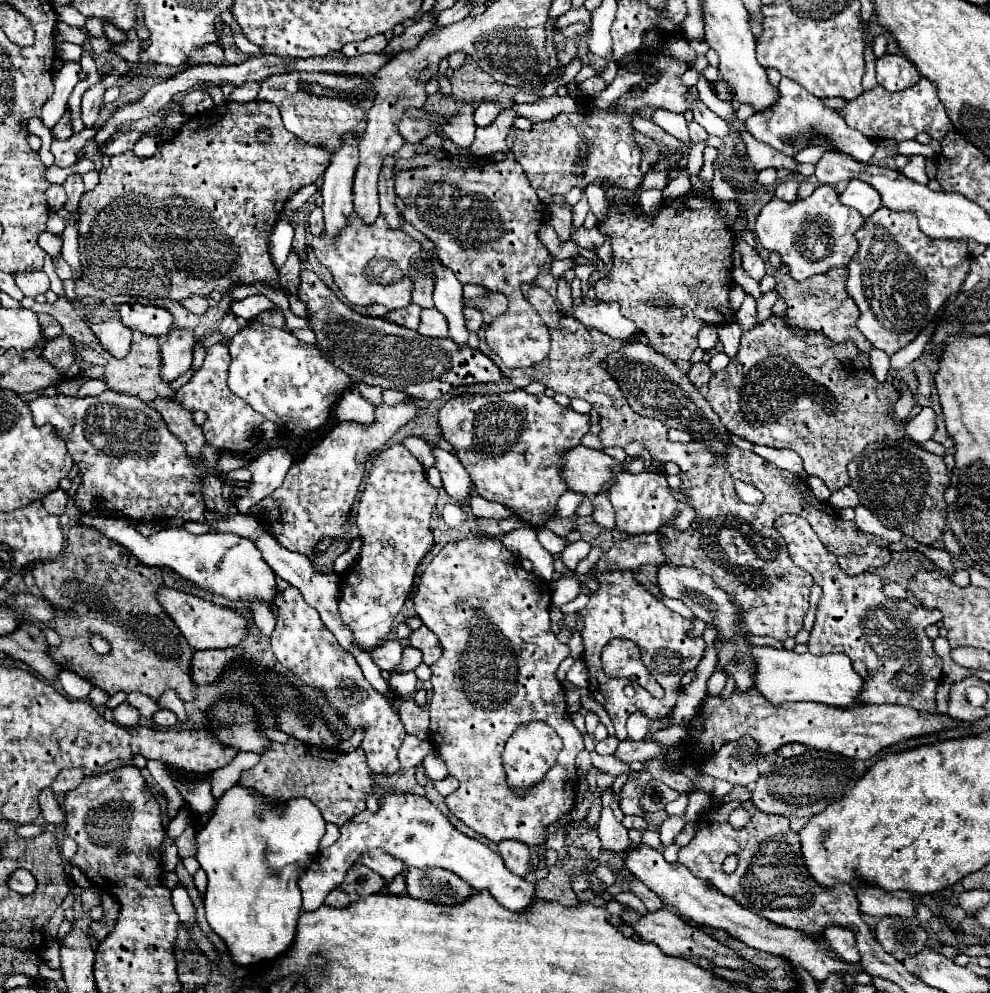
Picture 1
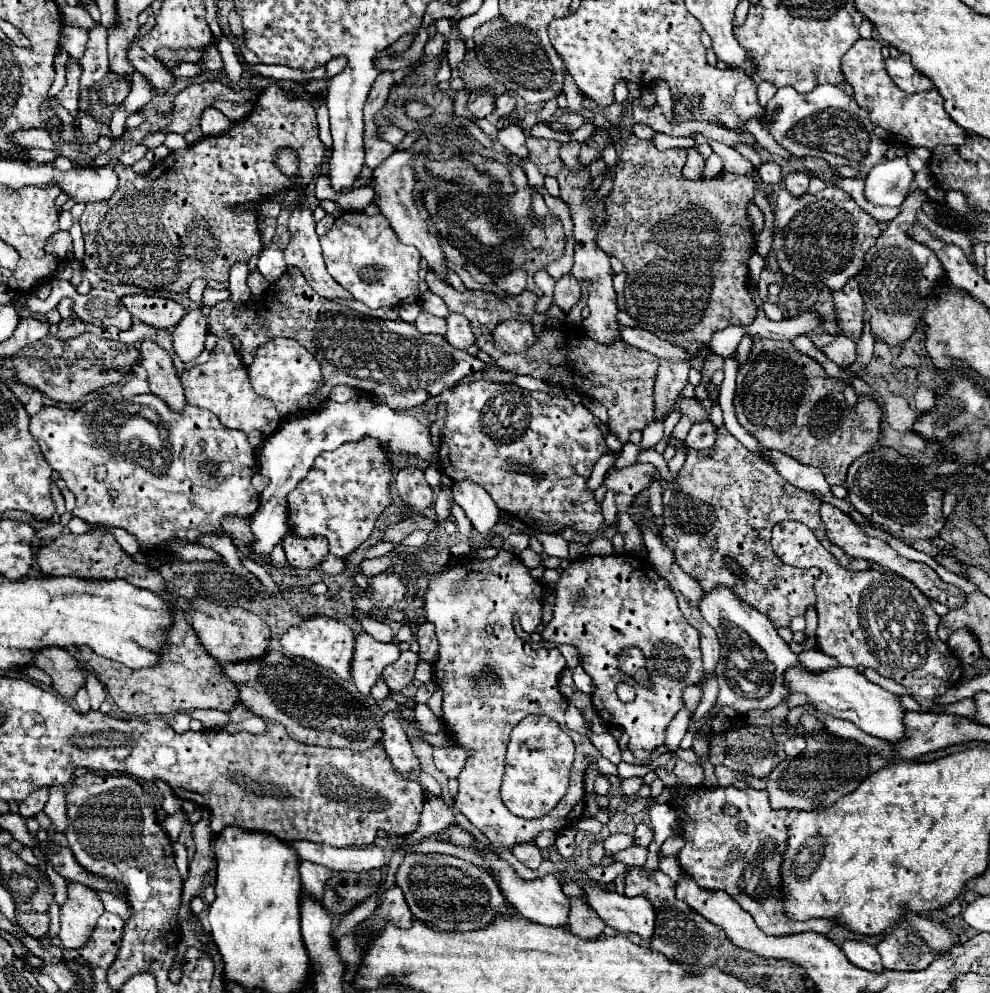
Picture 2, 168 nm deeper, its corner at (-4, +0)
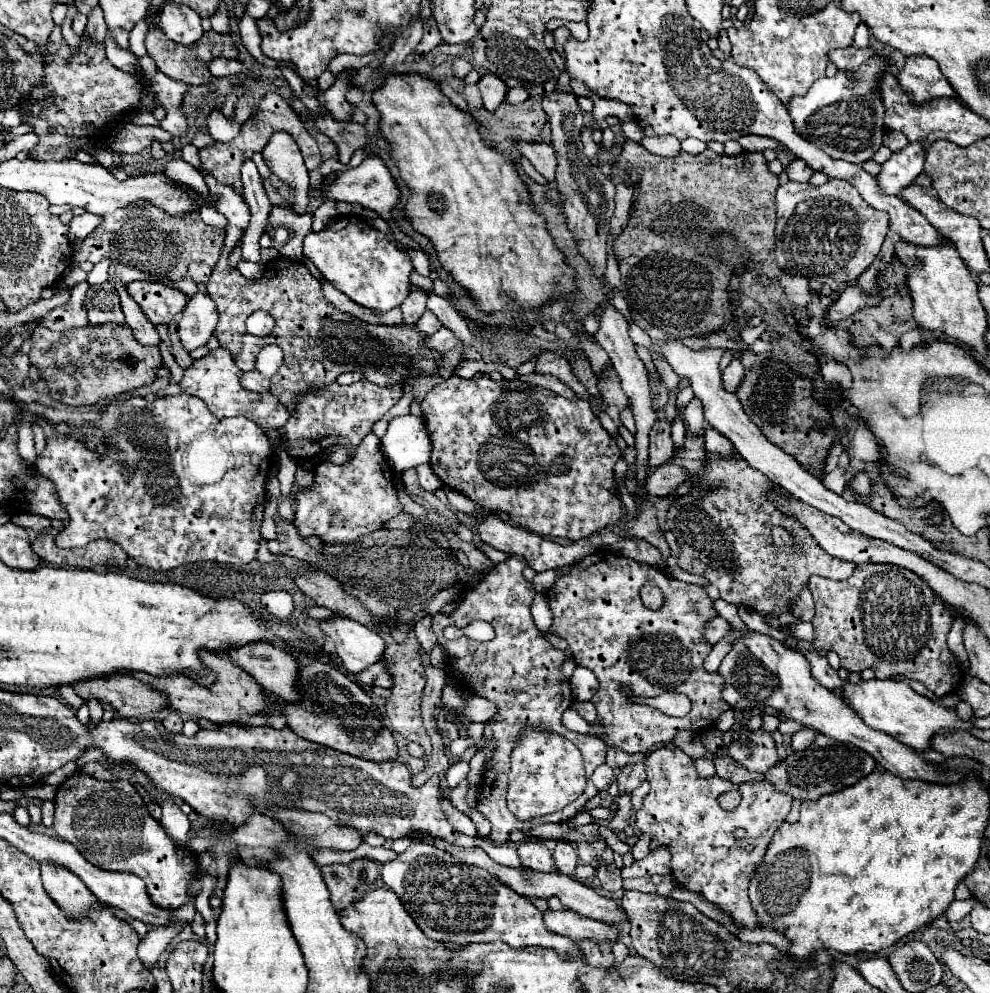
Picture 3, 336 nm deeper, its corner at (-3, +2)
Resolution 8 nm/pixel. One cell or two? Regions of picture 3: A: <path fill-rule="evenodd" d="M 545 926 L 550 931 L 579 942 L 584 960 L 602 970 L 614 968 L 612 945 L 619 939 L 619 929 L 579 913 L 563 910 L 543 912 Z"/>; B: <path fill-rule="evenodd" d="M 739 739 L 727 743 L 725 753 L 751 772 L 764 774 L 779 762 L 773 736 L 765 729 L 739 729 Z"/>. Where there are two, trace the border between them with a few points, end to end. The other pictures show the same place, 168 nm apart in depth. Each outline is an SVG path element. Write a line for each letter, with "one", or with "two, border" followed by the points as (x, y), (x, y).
A: two, border (578, 941), (588, 938), (598, 945), (602, 945), (607, 941), (611, 946)
B: one

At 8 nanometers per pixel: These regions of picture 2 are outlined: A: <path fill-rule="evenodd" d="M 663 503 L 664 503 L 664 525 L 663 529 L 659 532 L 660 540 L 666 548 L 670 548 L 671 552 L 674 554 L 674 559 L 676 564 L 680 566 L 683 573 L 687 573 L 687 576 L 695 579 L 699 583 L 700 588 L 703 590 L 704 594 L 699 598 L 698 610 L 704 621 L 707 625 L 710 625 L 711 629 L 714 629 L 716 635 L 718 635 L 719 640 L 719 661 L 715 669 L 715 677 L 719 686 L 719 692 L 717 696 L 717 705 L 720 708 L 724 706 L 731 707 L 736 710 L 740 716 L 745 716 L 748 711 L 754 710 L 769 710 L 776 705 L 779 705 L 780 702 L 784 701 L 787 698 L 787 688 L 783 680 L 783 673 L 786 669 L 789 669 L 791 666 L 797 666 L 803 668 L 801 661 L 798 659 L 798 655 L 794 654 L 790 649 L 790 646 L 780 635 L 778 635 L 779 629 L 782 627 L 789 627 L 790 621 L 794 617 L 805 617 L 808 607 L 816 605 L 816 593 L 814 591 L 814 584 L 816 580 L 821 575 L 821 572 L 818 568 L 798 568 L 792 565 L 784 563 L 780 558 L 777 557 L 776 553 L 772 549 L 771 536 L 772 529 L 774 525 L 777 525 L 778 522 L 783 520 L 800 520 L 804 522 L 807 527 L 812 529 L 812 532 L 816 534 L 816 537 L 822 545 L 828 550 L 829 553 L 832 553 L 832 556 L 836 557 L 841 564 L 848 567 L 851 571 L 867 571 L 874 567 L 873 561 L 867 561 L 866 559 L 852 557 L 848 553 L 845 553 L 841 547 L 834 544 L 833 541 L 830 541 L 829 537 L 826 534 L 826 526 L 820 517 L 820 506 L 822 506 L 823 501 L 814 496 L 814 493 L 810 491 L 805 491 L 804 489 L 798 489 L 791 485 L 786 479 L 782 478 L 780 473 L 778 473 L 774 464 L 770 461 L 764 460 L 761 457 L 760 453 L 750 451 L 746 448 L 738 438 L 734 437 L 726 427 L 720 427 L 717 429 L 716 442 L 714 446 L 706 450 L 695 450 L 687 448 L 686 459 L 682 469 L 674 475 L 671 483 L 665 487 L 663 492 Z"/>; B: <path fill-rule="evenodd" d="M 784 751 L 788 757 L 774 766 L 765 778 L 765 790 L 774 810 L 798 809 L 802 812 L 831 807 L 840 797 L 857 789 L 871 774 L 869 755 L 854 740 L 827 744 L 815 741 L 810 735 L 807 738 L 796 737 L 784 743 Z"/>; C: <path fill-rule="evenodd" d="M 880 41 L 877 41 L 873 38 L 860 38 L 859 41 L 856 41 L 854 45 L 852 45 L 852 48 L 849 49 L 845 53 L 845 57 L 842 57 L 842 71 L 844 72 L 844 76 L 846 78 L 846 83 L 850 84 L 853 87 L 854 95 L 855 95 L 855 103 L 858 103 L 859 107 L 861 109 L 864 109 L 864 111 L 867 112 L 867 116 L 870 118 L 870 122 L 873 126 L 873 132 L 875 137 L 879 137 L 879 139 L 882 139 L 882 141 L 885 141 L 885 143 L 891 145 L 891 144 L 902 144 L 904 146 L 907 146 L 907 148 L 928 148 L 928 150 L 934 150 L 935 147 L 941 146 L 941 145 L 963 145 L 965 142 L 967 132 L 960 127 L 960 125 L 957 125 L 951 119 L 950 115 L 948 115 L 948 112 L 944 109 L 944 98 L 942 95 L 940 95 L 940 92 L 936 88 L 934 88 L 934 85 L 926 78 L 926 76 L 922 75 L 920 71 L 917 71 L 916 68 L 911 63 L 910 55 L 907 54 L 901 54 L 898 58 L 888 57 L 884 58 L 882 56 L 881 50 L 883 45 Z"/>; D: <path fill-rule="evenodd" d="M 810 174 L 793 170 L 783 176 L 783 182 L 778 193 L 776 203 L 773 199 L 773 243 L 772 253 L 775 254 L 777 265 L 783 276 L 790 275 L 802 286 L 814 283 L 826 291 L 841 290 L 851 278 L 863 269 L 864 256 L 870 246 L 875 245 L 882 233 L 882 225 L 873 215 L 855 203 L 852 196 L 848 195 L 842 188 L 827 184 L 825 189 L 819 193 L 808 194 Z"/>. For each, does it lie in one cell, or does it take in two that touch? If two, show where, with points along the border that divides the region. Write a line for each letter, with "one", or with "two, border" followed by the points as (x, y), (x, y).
A: two, border (704, 593), (718, 584), (727, 586), (743, 600), (749, 602), (762, 612), (776, 630)
B: two, border (806, 738), (806, 746), (803, 750), (795, 756), (788, 757)
C: two, border (885, 59), (883, 65), (889, 79), (894, 85), (905, 92), (913, 93), (933, 88)
D: two, border (781, 187), (784, 187), (793, 196), (799, 196), (807, 192)

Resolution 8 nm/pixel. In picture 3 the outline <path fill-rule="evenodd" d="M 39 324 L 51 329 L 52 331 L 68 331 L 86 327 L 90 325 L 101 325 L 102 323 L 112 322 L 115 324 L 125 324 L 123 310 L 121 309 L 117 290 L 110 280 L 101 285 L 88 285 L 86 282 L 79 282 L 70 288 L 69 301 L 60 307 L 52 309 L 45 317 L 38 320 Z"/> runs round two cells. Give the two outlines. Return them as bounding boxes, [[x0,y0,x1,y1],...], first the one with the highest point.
[[85,280,125,325],[38,281,89,331]]

